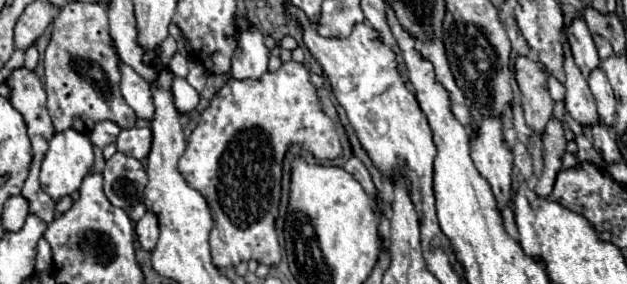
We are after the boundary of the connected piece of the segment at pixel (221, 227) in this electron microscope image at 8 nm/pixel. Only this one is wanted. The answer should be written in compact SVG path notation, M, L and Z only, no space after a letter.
M287 62L277 72L265 72L259 80L235 80L229 78L227 84L215 92L209 108L201 114L199 124L187 140L187 148L179 158L179 172L185 182L201 192L213 214L211 230L211 258L213 264L223 268L233 268L239 262L257 260L259 264L277 266L281 258L281 248L275 232L275 218L281 200L281 172L283 158L287 150L297 144L311 152L317 160L335 160L343 156L339 136L335 132L333 120L323 112L315 86L309 80L309 72L301 62Z

